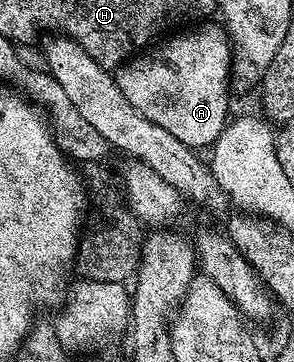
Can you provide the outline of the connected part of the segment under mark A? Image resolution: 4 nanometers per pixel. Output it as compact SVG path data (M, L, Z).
M202 22L189 30L179 31L166 38L171 40L163 39L158 42L163 44L155 43L146 50L151 52L127 60L116 72L120 94L132 102L140 115L148 118L148 122L156 122L156 126L164 126L172 138L180 138L184 146L195 150L206 150L213 146L228 123L226 107L230 104L230 96L226 93L226 84L228 88L232 80L232 45L225 27L221 23L214 23Z

